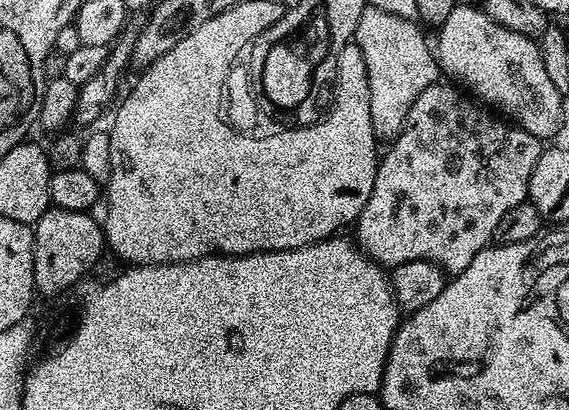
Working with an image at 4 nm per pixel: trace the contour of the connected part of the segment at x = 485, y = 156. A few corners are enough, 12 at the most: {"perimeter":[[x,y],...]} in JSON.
{"perimeter":[[444,84],[377,162],[356,244],[462,273],[542,138]]}

